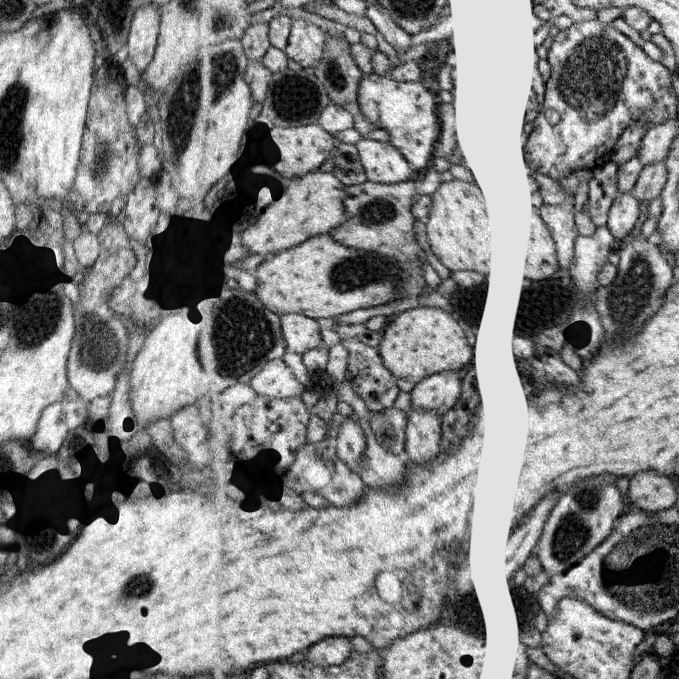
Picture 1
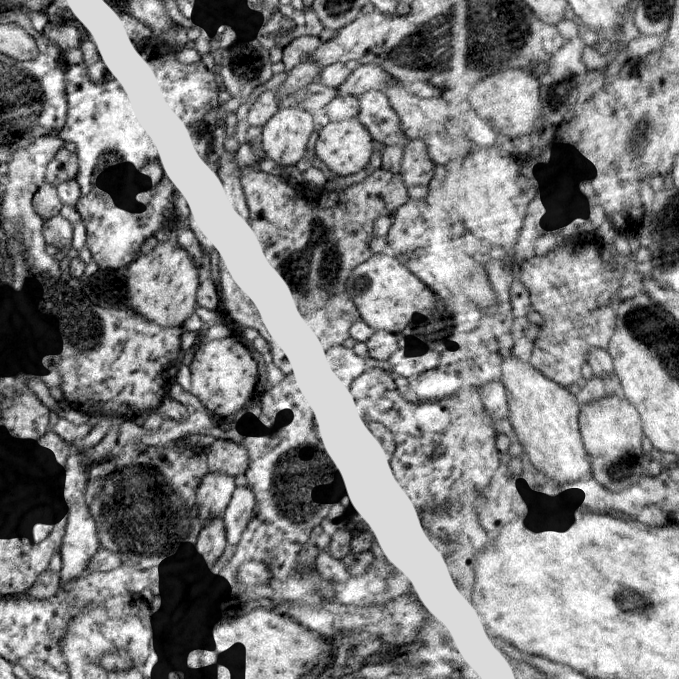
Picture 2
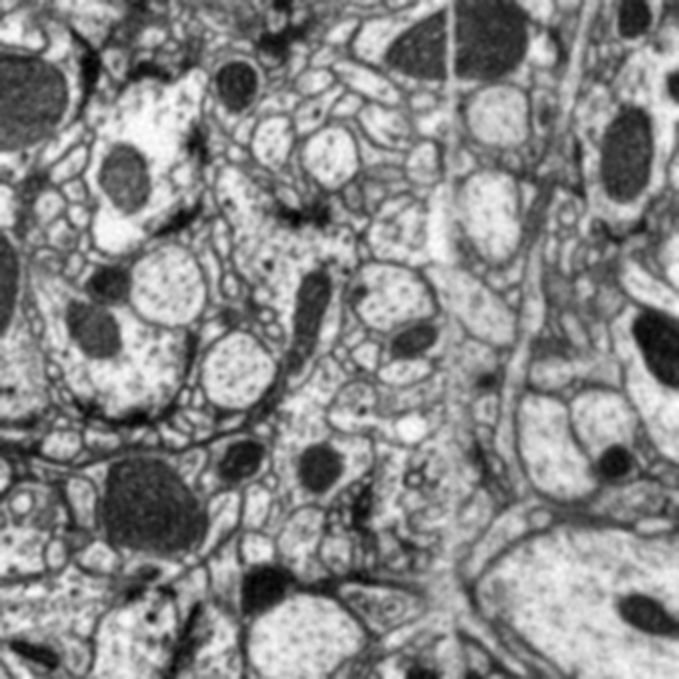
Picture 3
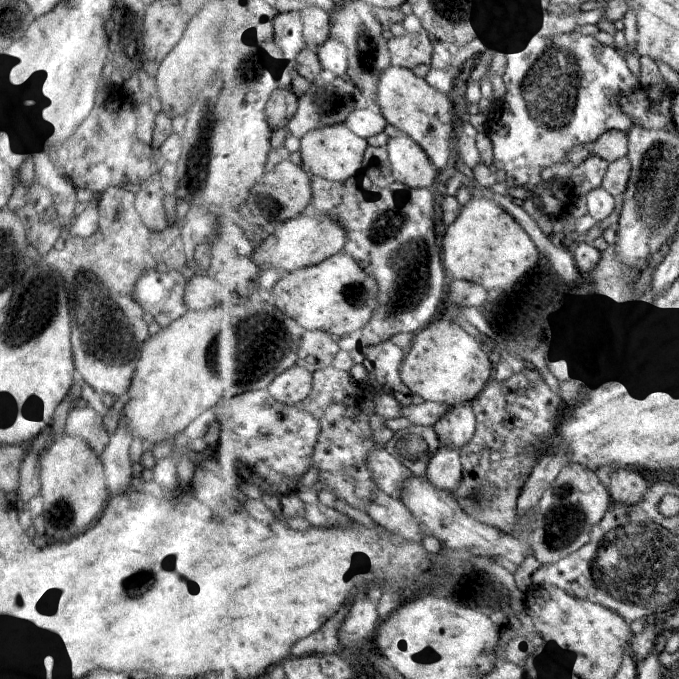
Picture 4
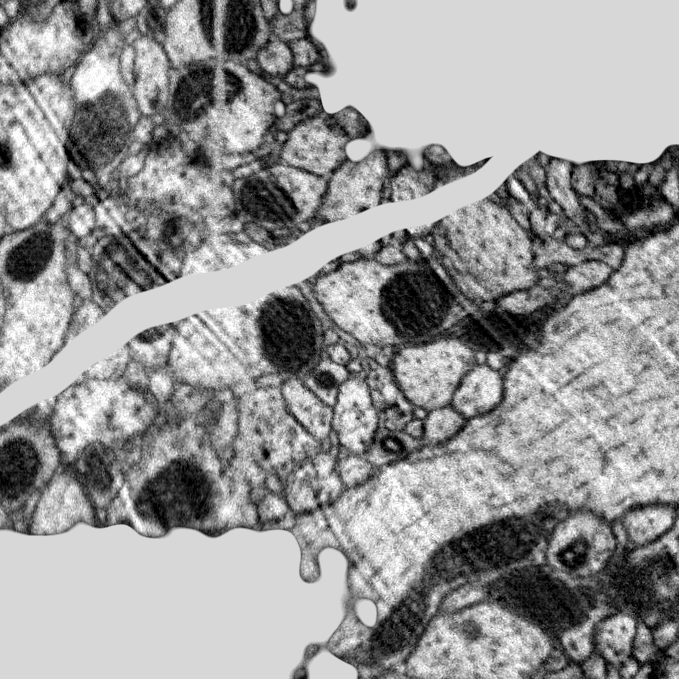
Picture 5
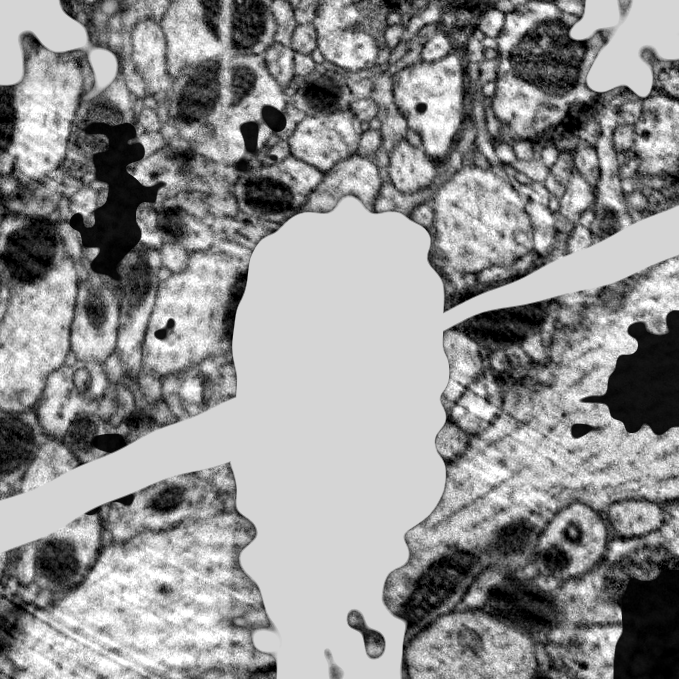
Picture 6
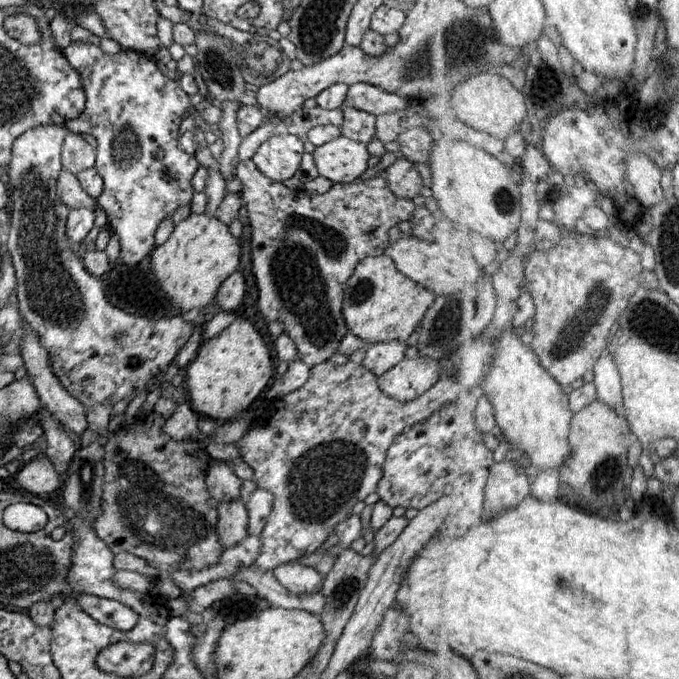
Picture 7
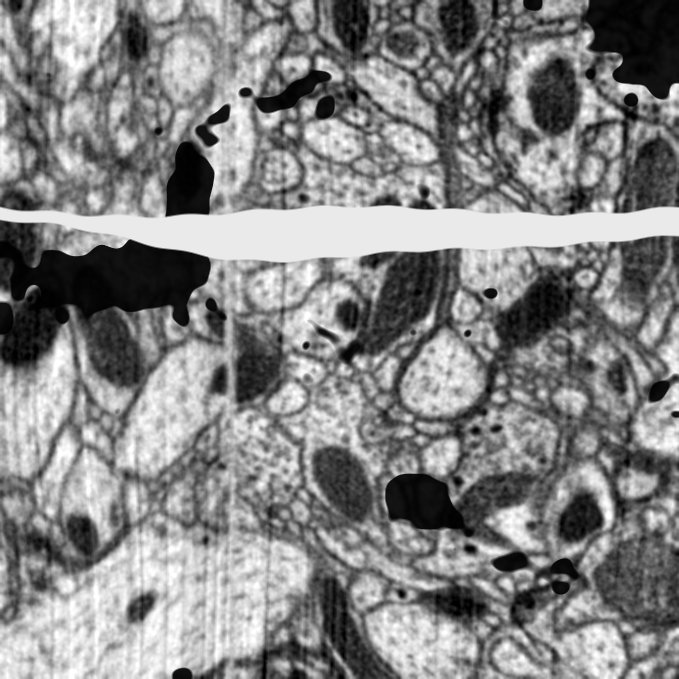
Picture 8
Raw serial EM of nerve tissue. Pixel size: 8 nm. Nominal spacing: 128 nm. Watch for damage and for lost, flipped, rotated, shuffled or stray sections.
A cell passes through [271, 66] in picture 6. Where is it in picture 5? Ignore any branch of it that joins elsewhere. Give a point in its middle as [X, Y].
[274, 59]

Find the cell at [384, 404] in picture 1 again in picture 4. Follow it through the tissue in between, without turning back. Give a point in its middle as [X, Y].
[383, 360]

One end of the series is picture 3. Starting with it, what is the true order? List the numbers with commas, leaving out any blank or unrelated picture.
3, 2, 7, 8, 4, 1, 6, 5

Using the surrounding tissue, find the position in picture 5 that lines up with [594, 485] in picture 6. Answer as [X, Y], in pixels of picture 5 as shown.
[611, 478]

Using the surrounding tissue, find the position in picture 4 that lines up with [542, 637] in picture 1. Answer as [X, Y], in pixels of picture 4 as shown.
[533, 622]

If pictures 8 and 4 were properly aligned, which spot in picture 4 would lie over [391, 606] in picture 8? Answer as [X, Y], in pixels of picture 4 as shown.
[400, 604]

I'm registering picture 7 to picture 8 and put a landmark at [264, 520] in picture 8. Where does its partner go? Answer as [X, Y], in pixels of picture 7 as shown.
[415, 519]

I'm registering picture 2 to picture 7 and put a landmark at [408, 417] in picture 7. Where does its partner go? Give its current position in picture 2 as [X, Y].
[415, 397]

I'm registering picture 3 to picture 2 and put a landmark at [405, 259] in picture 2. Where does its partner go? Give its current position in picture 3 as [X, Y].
[396, 265]

